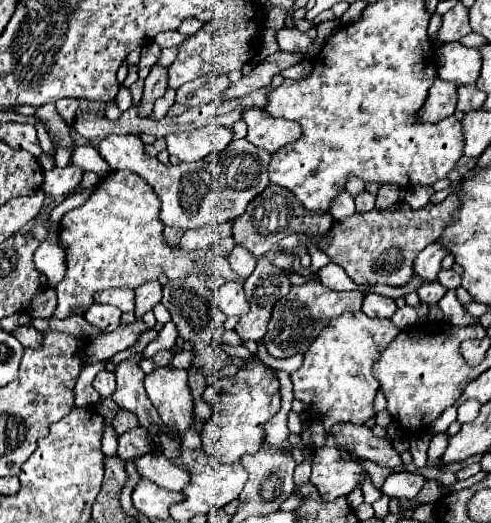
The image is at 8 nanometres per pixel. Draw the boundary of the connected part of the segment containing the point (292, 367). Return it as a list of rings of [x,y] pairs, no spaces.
[[[263,339],[259,340],[257,344],[257,356],[270,368],[285,370],[291,374],[292,372],[298,370],[303,363],[303,354],[298,353],[286,359],[276,359],[268,354]]]

